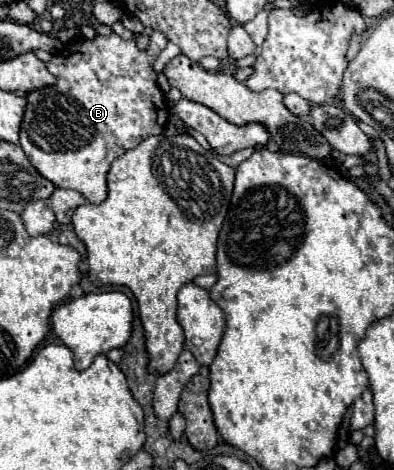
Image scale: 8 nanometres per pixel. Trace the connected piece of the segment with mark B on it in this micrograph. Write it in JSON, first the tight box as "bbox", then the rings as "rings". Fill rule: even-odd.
{"bbox":[21,31,169,205],"rings":[[[153,31],[153,33],[149,35],[149,47],[147,47],[147,49],[139,49],[139,47],[137,47],[135,35],[133,35],[129,41],[121,39],[117,33],[111,33],[111,35],[107,35],[107,37],[95,35],[93,39],[77,39],[77,41],[69,43],[69,45],[65,45],[59,53],[55,53],[55,55],[51,57],[51,61],[45,63],[47,69],[49,69],[49,73],[53,73],[57,81],[55,81],[53,85],[49,85],[49,87],[41,87],[41,89],[35,89],[35,91],[27,93],[27,109],[25,109],[25,117],[23,117],[23,123],[21,123],[21,147],[23,147],[25,155],[29,157],[29,161],[33,163],[33,167],[35,167],[45,179],[49,179],[55,187],[79,191],[89,203],[95,203],[95,205],[97,205],[97,203],[103,203],[103,201],[105,201],[105,197],[107,197],[107,179],[105,179],[105,177],[107,177],[107,171],[109,171],[113,159],[117,159],[117,157],[119,157],[121,153],[125,153],[127,149],[135,147],[135,145],[137,145],[141,139],[145,139],[147,135],[159,135],[159,133],[163,133],[163,129],[167,127],[169,107],[167,107],[167,99],[165,99],[163,91],[161,91],[159,85],[157,85],[157,73],[153,71],[153,63],[155,63],[155,59],[157,59],[157,55],[165,49],[165,45],[167,45],[167,37],[161,35],[161,31]]]}

